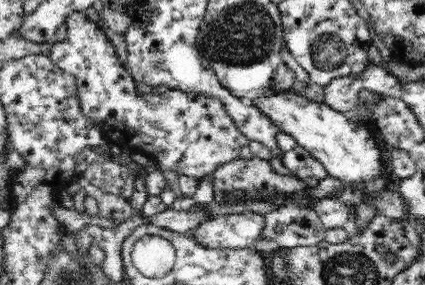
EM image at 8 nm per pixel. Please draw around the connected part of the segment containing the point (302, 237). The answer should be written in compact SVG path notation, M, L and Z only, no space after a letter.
M290 205L276 208L264 219L261 237L274 240L281 248L317 246L325 241L327 228L310 207Z

